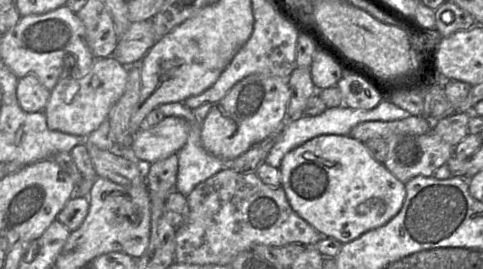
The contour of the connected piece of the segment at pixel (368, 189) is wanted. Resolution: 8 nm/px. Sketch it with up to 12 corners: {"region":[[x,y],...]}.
{"region":[[349,135],[279,170],[292,209],[349,243],[388,223],[405,184]]}

